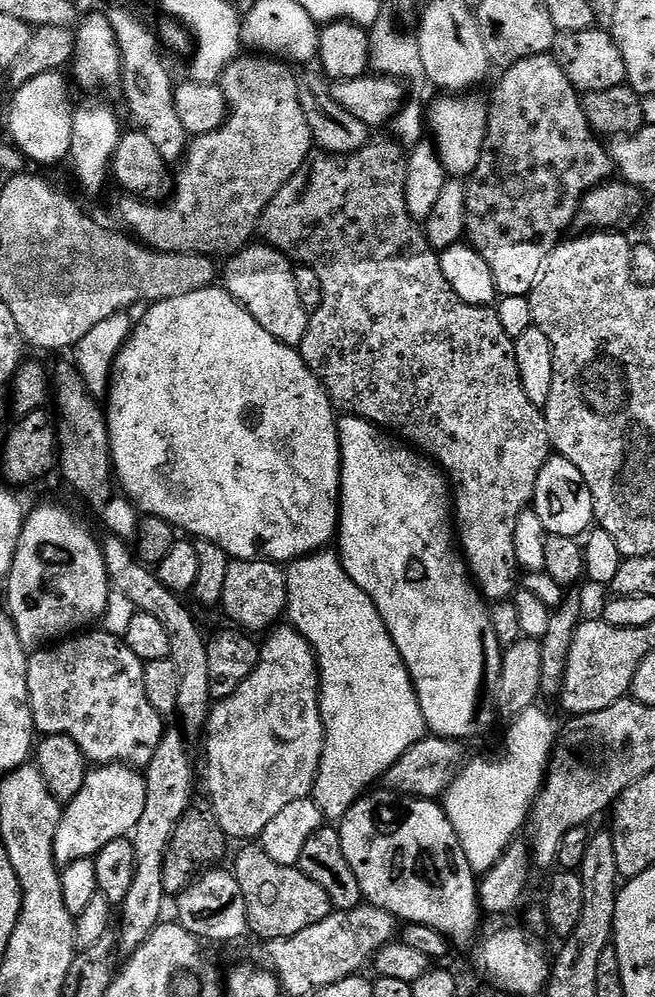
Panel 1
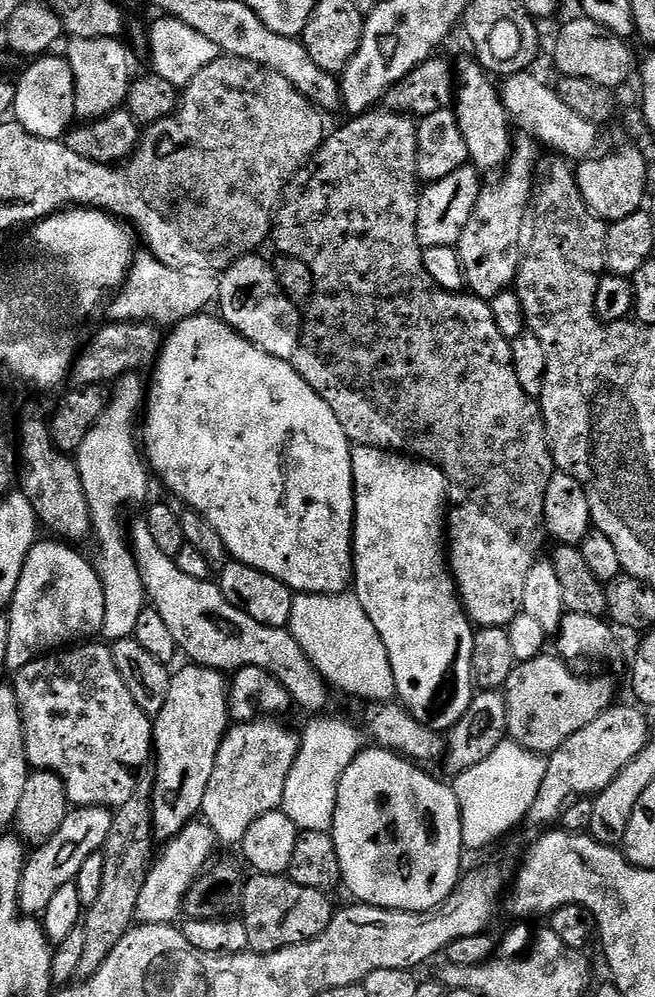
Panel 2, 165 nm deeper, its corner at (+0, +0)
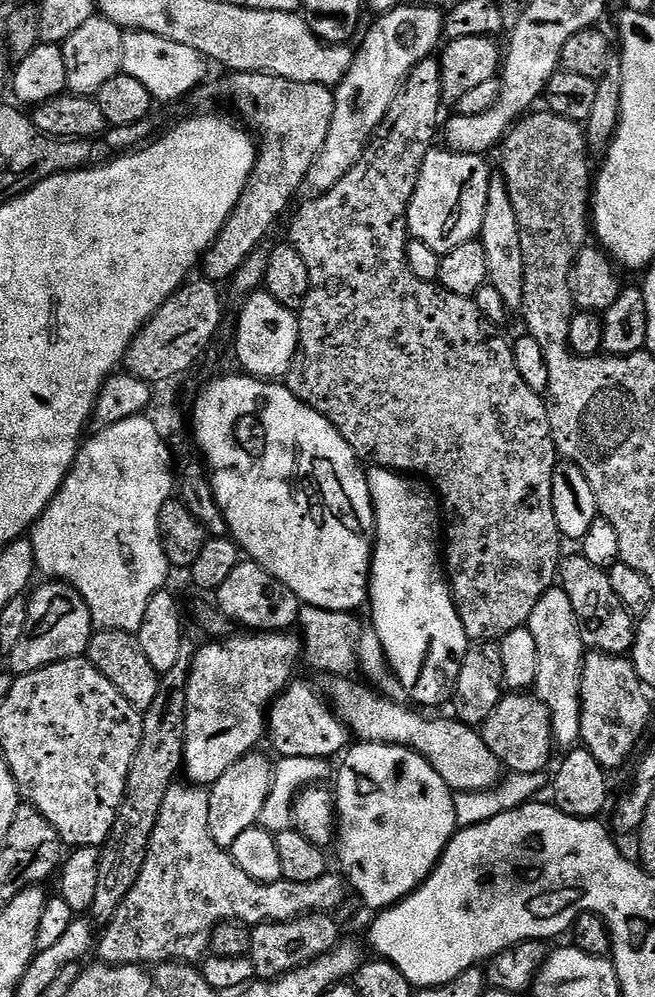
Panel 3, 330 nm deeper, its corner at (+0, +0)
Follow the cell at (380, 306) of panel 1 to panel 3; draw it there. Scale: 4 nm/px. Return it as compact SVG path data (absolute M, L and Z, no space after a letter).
M431 55L408 75L400 87L400 93L394 98L390 110L382 118L372 141L366 146L356 165L334 187L308 198L312 200L306 201L296 213L291 213L292 225L288 228L289 234L292 235L289 236L290 243L302 254L310 270L310 290L298 312L300 341L286 383L303 404L309 404L314 410L318 410L338 429L346 443L356 451L357 456L365 461L372 460L368 462L382 468L390 468L393 472L419 474L431 481L442 501L442 512L446 517L446 576L450 581L452 599L455 600L456 609L462 618L462 626L469 641L499 642L506 634L510 634L510 630L518 630L527 625L538 598L542 598L542 594L558 580L562 559L562 537L558 522L554 518L554 470L558 463L558 453L556 443L551 438L552 427L545 397L530 390L530 386L526 386L526 382L522 380L522 374L518 374L512 344L500 337L499 330L484 317L484 312L475 304L475 299L447 292L439 283L418 278L408 265L408 207L416 189L418 174L422 170L422 162L426 154L433 151L432 139L438 136L443 98L444 69L441 61L435 55Z

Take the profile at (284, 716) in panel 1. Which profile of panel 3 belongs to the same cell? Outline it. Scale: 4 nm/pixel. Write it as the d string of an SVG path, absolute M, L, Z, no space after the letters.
M249 754L234 762L222 778L218 778L211 785L208 797L210 798L210 834L218 842L218 846L225 850L231 849L234 838L242 834L242 830L253 827L262 814L262 806L270 794L273 761L268 761L264 756Z

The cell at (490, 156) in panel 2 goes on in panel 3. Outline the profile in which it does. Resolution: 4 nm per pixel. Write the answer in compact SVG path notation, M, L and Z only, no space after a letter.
M493 175L486 198L486 214L478 237L486 250L486 270L490 288L500 295L500 300L508 308L516 310L524 307L524 259L522 258L522 238L518 230L518 218L514 214L514 202L508 193L503 175Z

